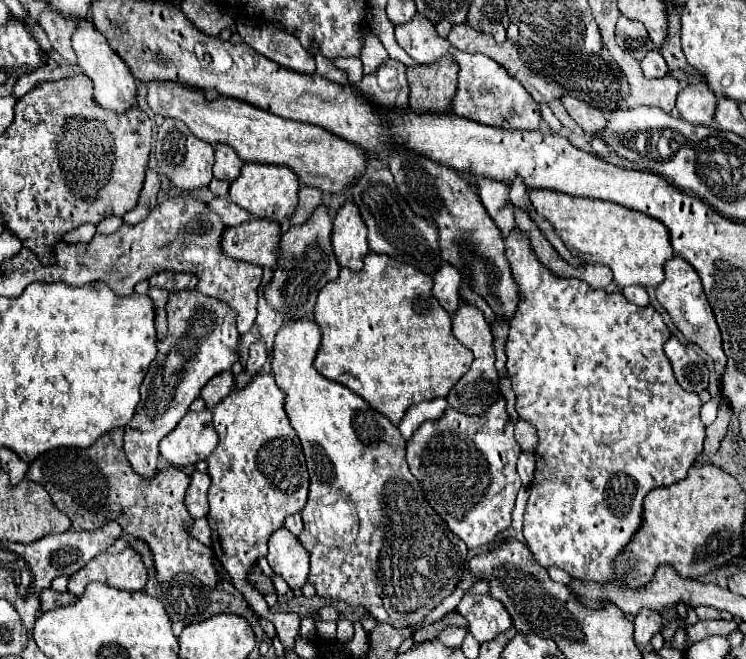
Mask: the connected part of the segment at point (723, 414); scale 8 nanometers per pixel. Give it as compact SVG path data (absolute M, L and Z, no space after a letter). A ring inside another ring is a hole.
M722 401L720 409L718 409L718 419L706 427L706 439L704 439L704 453L716 453L720 447L720 441L724 439L728 427L730 427L730 405L726 401Z

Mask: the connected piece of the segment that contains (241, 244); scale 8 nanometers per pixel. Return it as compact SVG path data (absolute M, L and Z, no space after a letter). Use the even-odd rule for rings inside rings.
M252 219L248 223L228 227L222 237L222 249L230 257L274 269L278 261L280 235L280 223L268 219Z

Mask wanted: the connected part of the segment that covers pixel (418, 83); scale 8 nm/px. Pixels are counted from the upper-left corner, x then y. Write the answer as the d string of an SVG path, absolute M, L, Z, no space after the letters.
M450 55L440 57L428 65L408 67L410 105L412 109L436 109L450 111L448 101L456 91L458 65Z

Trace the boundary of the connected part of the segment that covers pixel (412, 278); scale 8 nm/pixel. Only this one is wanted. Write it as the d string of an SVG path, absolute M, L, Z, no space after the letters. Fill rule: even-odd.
M370 251L362 271L350 271L344 267L340 269L338 279L328 281L318 293L314 321L320 325L322 343L314 359L314 367L326 379L342 383L358 393L376 411L398 425L412 405L446 397L472 365L472 351L452 335L450 319L450 313L444 311L432 295L432 277L412 265Z

